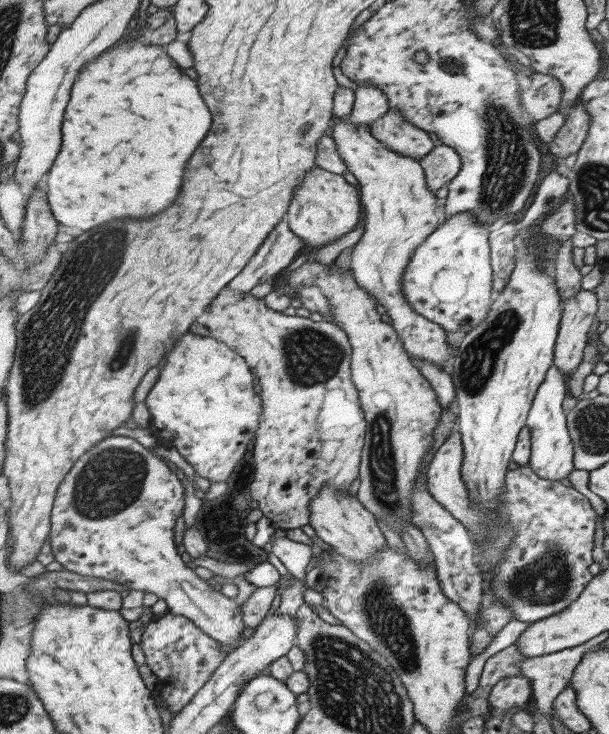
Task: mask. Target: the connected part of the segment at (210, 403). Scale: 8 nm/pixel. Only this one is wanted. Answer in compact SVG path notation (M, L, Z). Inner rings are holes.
M182 334L172 350L166 351L166 356L163 358L164 366L160 368L157 381L152 385L148 396L145 398L145 405L150 412L150 428L156 438L158 438L163 444L173 446L177 448L178 452L182 455L182 458L192 464L196 473L200 476L207 478L210 482L226 482L227 478L235 470L235 466L242 462L243 456L250 450L253 444L253 436L259 425L261 417L262 403L260 395L254 391L254 374L251 372L251 367L248 366L244 358L236 352L236 350L228 348L223 342L218 342L214 338L206 338L206 336L198 336L198 334Z

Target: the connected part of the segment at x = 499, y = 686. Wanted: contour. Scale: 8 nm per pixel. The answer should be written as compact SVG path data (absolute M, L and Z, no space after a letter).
M522 674L501 678L490 691L488 707L491 710L516 711L530 700L531 682Z

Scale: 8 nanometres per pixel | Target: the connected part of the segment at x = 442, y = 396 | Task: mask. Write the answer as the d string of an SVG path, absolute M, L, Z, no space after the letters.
M413 360L413 364L432 385L442 408L452 409L456 413L456 391L451 374L440 370L438 366L434 366L434 364L430 364L430 362L424 362L424 360Z

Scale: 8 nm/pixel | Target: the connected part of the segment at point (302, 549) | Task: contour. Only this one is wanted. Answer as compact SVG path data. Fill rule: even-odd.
M273 536L272 552L274 556L280 559L280 562L286 566L292 576L305 582L306 566L310 562L313 550L315 548L308 544L295 542L285 536Z

